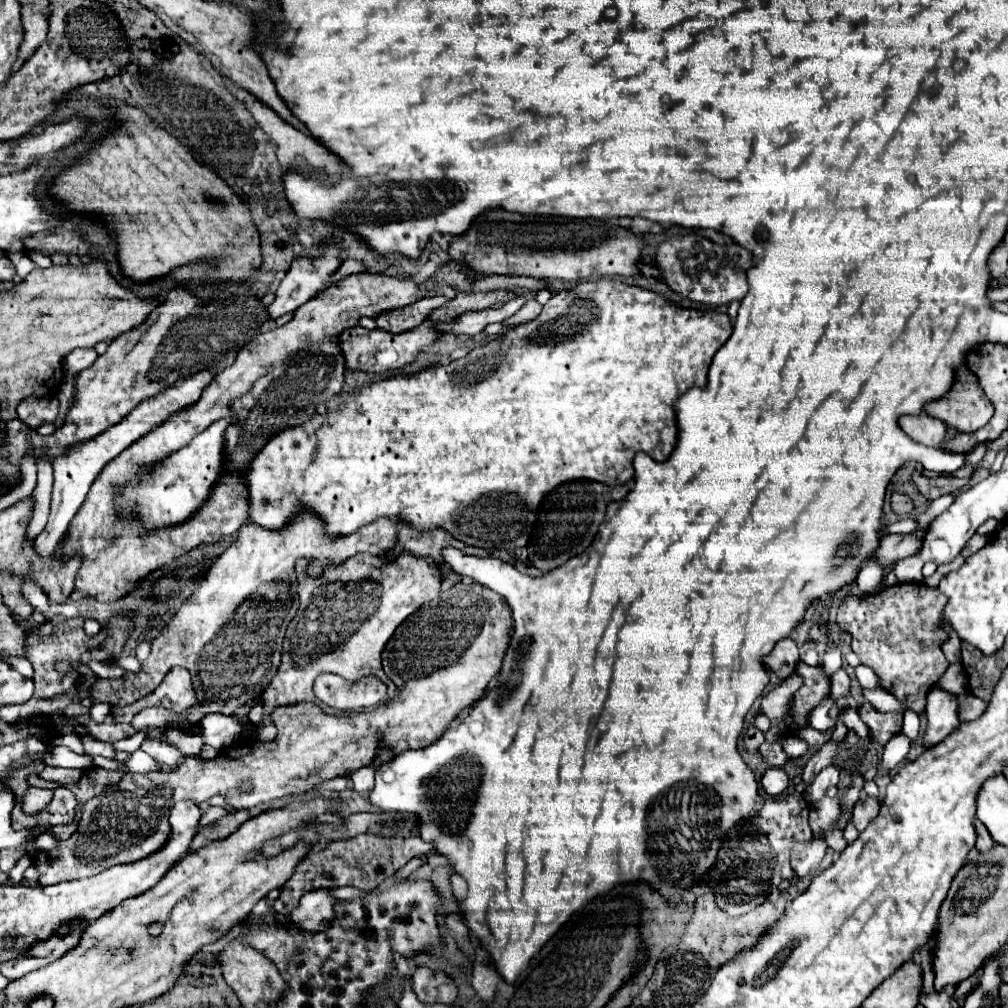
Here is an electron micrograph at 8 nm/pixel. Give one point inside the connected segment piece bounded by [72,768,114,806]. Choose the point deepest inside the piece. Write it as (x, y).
(94, 782)

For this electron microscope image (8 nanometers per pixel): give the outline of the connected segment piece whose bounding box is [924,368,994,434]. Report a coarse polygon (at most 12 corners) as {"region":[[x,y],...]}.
{"region":[[960,368],[948,396],[924,408],[946,426],[972,434],[988,424],[992,402]]}

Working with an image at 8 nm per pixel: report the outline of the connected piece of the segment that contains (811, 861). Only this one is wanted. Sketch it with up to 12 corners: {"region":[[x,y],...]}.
{"region":[[812,838],[812,846],[792,850],[796,878],[804,878],[824,858],[826,844]]}

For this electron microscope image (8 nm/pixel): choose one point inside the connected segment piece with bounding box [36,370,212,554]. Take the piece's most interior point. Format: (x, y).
(74, 472)

